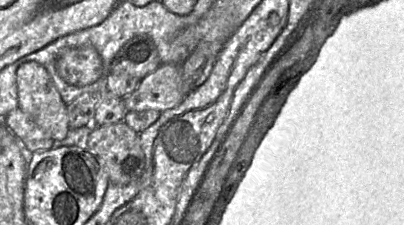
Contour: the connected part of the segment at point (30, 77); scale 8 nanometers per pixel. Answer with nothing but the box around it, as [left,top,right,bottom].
[16,62,68,140]

